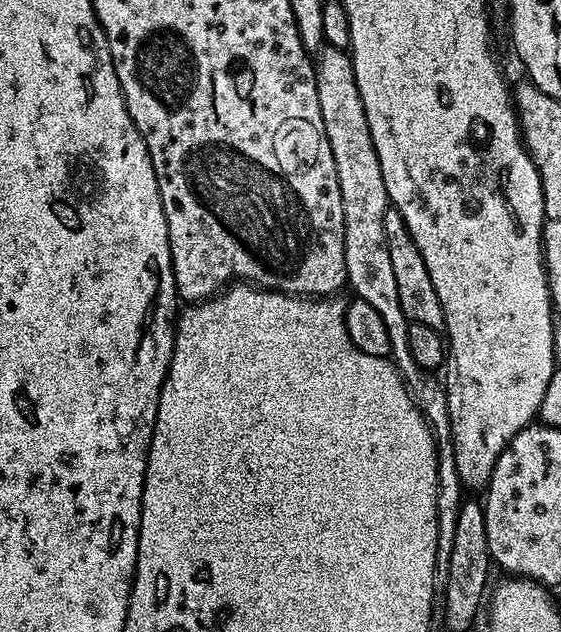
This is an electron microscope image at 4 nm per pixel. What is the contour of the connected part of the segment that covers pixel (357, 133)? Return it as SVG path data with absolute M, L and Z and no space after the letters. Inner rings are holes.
M326 43L317 50L313 64L320 115L324 119L328 143L332 147L332 159L336 159L336 179L340 179L340 199L344 203L346 285L354 297L364 299L364 303L369 303L380 314L380 319L384 319L384 327L388 327L392 360L398 367L398 374L406 384L414 406L426 420L436 447L438 538L434 592L440 595L444 587L448 587L448 558L452 556L452 542L456 540L456 515L464 500L464 486L456 471L456 455L452 447L452 419L448 419L446 387L439 378L437 381L433 372L420 367L409 351L408 331L411 322L406 320L404 307L400 307L400 291L396 287L392 255L388 255L388 239L384 235L384 215L391 204L384 187L384 174L380 172L380 159L376 159L376 147L372 147L372 131L368 131L368 119L364 119L364 103L360 103L360 91L356 91L352 59L345 48L337 49Z

